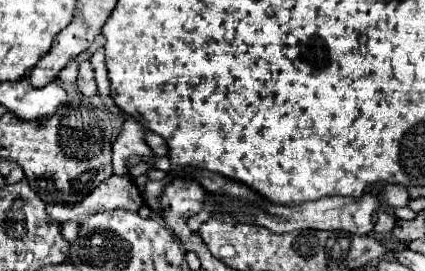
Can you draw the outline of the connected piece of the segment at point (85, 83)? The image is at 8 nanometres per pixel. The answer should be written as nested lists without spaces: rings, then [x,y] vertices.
[[[81,62],[79,64],[77,88],[87,98],[99,98],[99,90],[97,90],[97,84],[95,84],[95,78],[93,78],[93,70],[91,70],[89,62]]]

